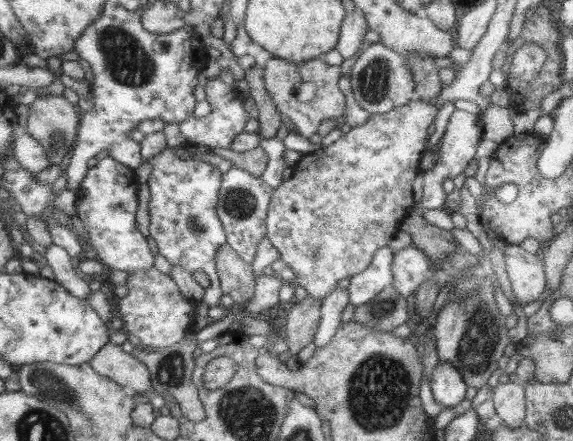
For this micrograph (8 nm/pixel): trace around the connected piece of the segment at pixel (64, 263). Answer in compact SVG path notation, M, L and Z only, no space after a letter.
M52 243L46 247L46 253L41 264L48 265L59 282L70 294L86 299L91 291L88 283L74 271L72 257L61 247Z

